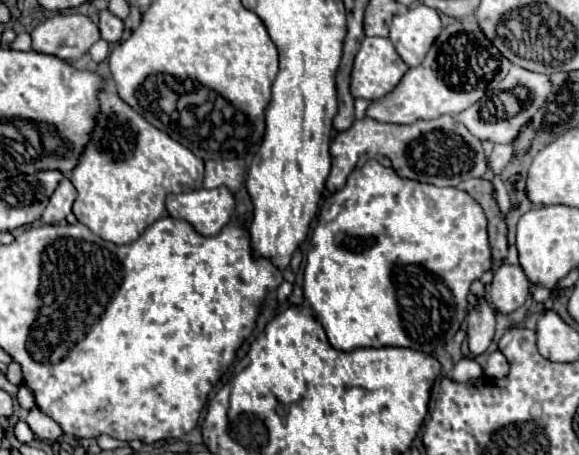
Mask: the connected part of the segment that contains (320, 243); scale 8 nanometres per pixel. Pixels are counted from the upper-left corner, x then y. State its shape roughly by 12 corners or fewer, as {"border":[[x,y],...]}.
{"border":[[377,160],[329,196],[305,298],[333,348],[453,340],[491,268],[463,190]]}

